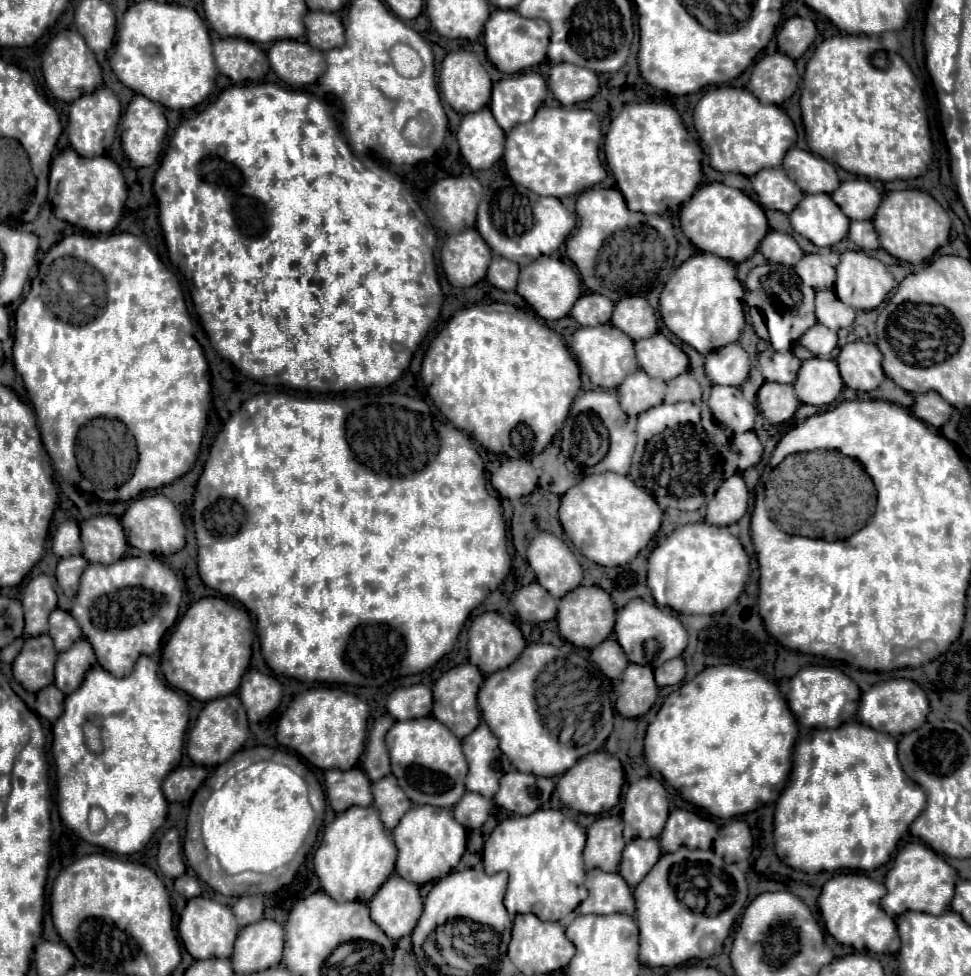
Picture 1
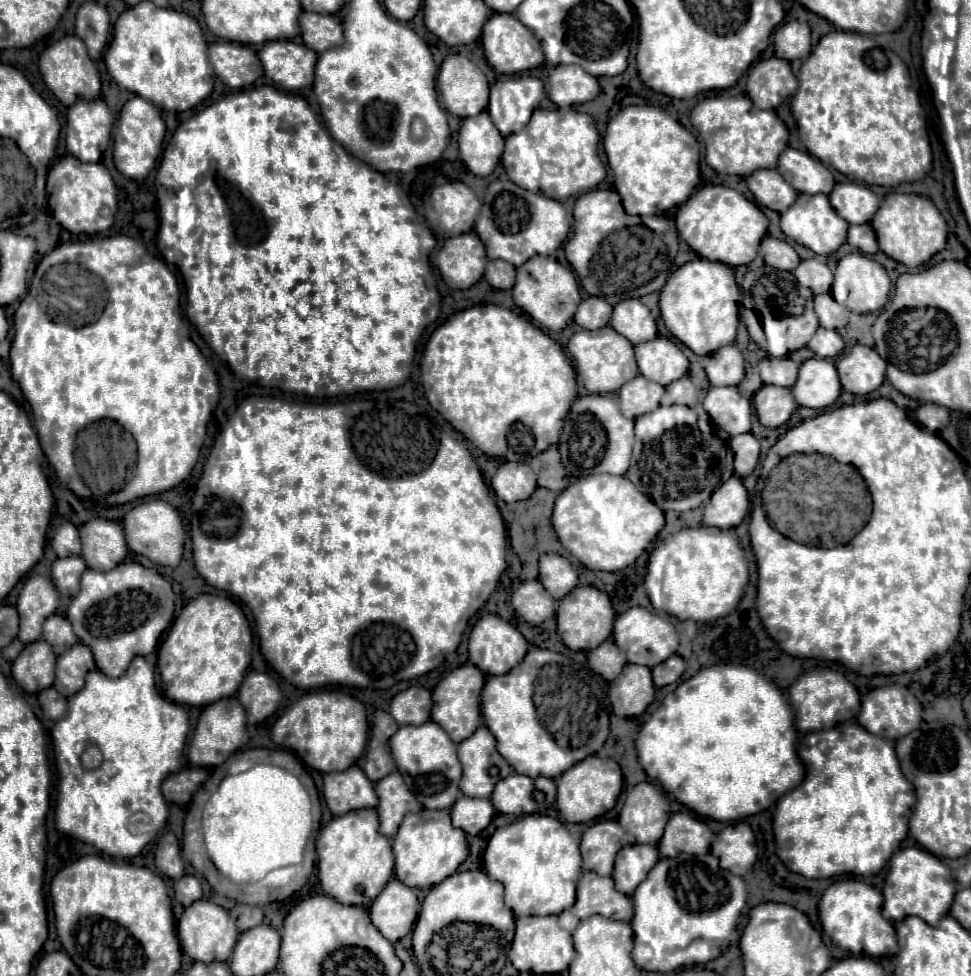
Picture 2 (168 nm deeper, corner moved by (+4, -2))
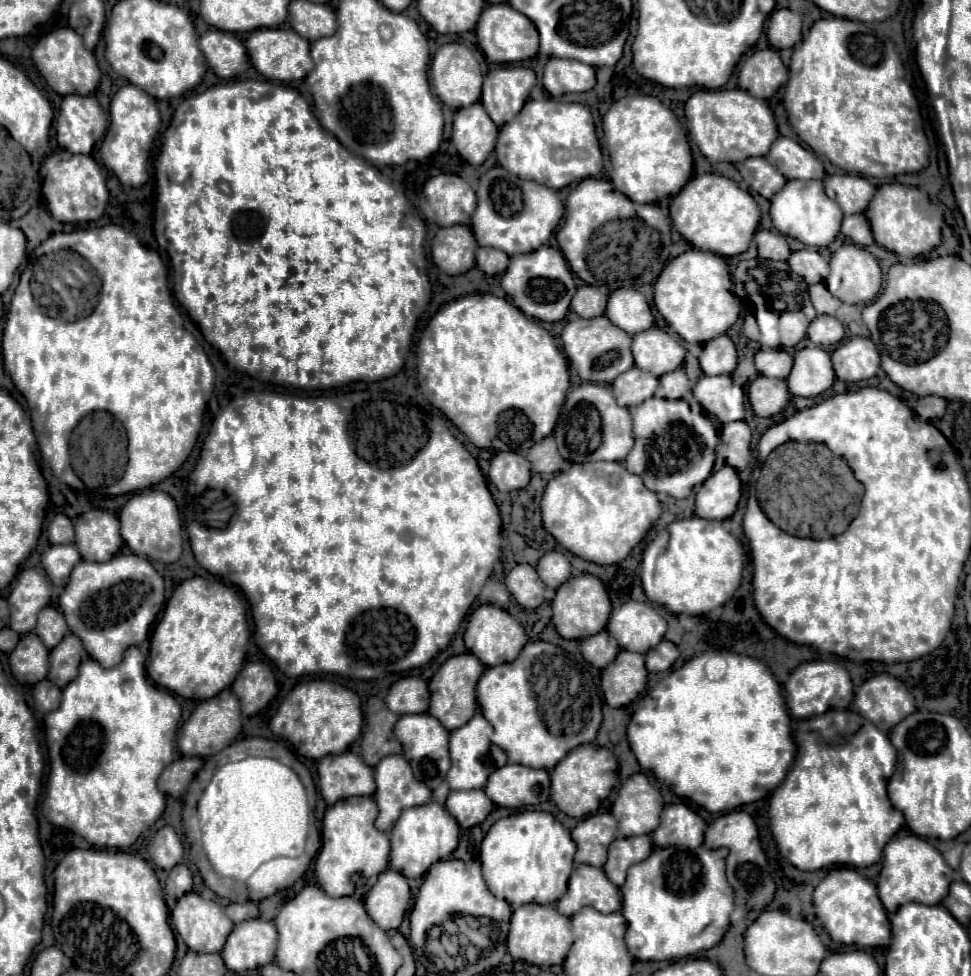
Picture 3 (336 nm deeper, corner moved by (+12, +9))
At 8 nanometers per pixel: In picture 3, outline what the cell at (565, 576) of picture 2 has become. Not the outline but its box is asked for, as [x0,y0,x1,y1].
[536,551,572,589]

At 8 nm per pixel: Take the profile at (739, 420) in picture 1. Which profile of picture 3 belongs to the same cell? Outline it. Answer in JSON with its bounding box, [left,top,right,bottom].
[694,375,744,423]

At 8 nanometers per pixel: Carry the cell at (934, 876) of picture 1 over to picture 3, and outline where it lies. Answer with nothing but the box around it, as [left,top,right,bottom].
[878,835,952,913]

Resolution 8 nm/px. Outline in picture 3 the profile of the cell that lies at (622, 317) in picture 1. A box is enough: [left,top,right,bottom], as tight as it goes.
[604,289,654,335]

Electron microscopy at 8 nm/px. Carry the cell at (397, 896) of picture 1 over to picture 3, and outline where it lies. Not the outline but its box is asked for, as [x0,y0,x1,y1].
[364,869,410,929]

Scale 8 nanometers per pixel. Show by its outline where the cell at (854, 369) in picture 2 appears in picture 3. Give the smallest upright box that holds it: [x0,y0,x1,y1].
[832,337,880,383]

